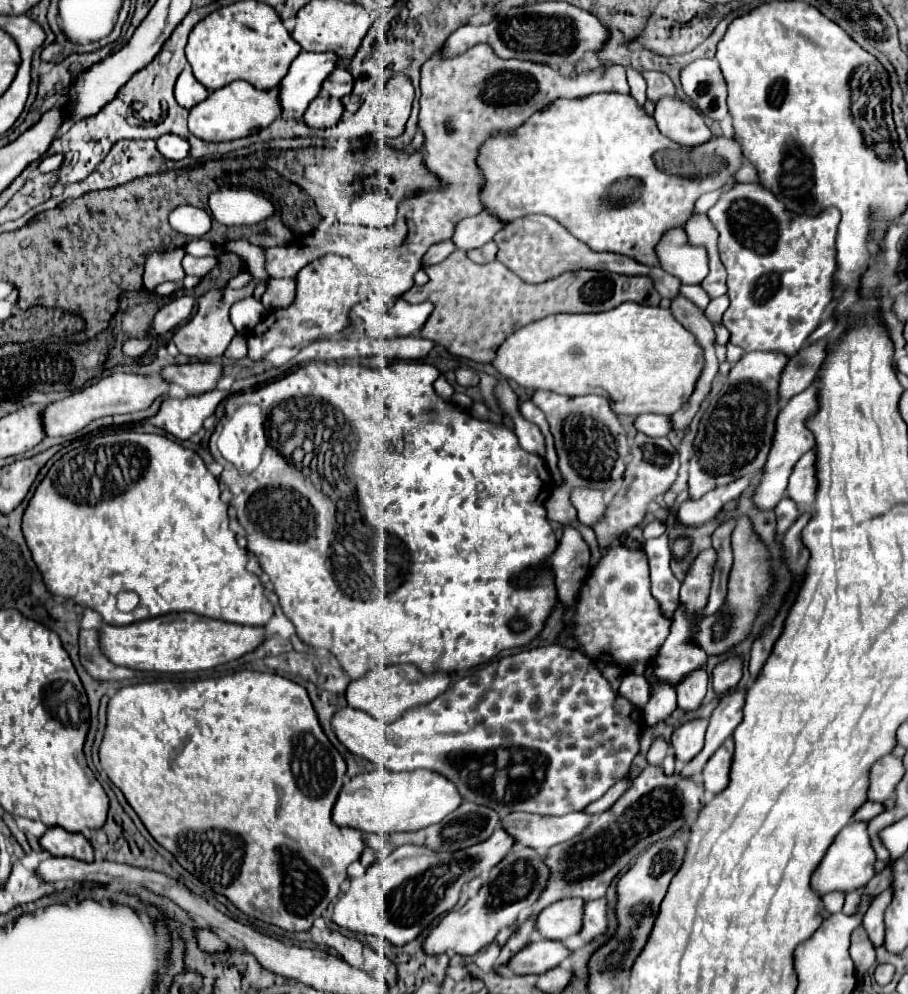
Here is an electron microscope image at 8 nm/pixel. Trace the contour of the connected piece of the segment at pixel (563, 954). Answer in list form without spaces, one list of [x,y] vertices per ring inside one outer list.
[[[533,933],[530,940],[535,941],[531,942],[527,948],[519,950],[505,964],[505,968],[513,974],[523,976],[523,974],[541,974],[549,968],[559,966],[559,962],[569,956],[569,950],[561,942],[542,938],[539,933]]]

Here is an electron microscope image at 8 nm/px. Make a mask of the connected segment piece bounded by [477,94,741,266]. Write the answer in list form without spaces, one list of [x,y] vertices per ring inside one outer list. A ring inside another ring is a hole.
[[[593,94],[583,100],[555,100],[535,112],[515,132],[493,132],[481,144],[477,164],[483,172],[483,210],[491,212],[497,220],[507,224],[529,214],[545,214],[563,224],[567,232],[591,250],[617,252],[641,264],[657,266],[655,244],[661,234],[673,226],[683,226],[691,218],[695,200],[705,192],[721,188],[729,174],[741,166],[739,158],[741,148],[735,138],[715,138],[697,148],[683,148],[665,138],[657,130],[655,120],[631,96]]]

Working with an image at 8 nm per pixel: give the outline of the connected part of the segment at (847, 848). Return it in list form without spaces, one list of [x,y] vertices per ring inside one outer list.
[[[849,822],[833,840],[833,844],[829,846],[825,858],[819,862],[817,870],[811,876],[811,888],[815,890],[817,896],[825,896],[829,892],[851,892],[851,890],[859,890],[863,888],[873,872],[873,862],[875,862],[875,852],[869,844],[869,836],[867,836],[867,822]]]

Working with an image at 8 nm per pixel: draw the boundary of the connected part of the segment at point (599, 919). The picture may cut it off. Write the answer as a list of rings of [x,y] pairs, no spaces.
[[[599,898],[599,900],[585,902],[585,908],[583,908],[583,928],[581,928],[579,936],[585,942],[593,940],[597,934],[605,932],[605,922],[607,922],[607,900]]]

